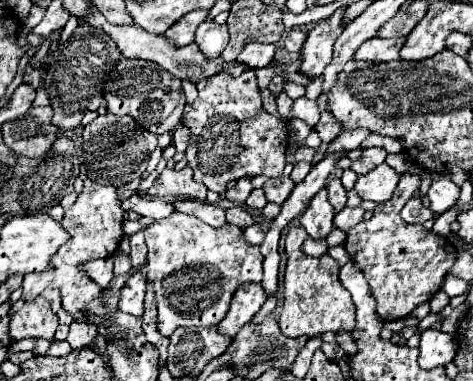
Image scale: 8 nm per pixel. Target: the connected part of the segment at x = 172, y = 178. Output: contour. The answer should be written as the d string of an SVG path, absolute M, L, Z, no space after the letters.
M183 167L181 171L163 169L147 191L149 197L159 197L159 199L187 197L197 201L205 201L205 193L207 193L207 187L203 187L193 179L191 167Z

